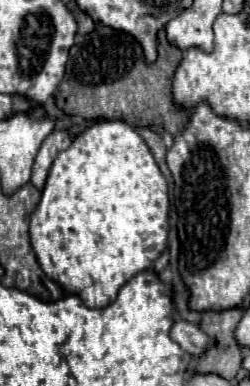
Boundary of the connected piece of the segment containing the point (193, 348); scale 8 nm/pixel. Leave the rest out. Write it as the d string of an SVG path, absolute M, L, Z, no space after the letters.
M175 320L171 326L171 340L175 340L191 356L201 356L209 344L209 336L197 326L185 320Z

